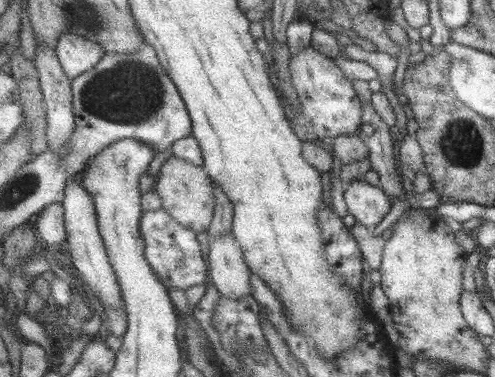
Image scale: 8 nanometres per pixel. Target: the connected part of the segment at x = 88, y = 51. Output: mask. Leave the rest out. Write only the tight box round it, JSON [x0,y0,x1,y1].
[56,33,106,80]

